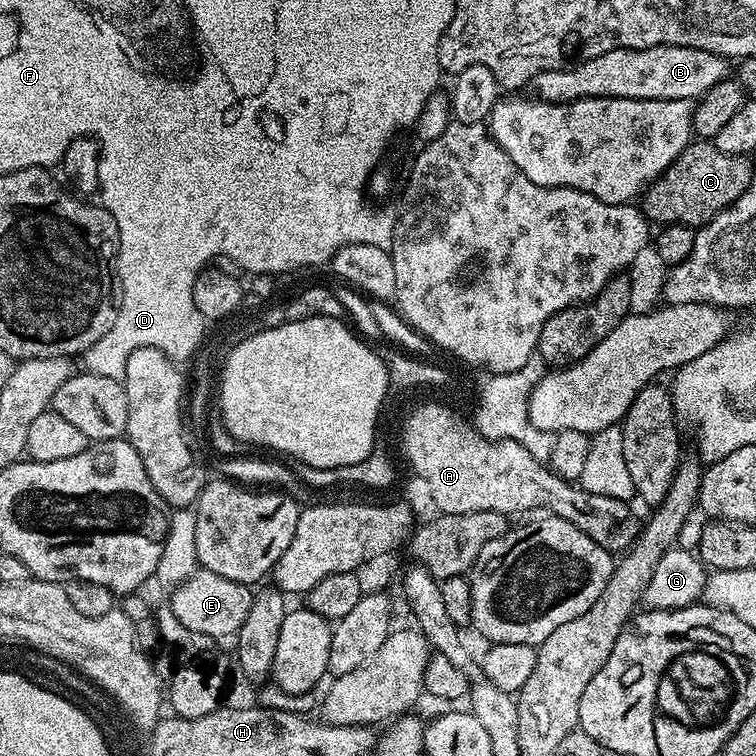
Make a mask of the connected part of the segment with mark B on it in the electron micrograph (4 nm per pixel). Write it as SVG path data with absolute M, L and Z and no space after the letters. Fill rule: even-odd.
M659 44L649 48L615 48L581 59L575 66L539 72L532 78L530 90L535 99L547 100L550 104L571 104L574 100L599 96L696 102L714 86L718 86L718 82L729 79L728 64L730 60L727 56L677 44Z

